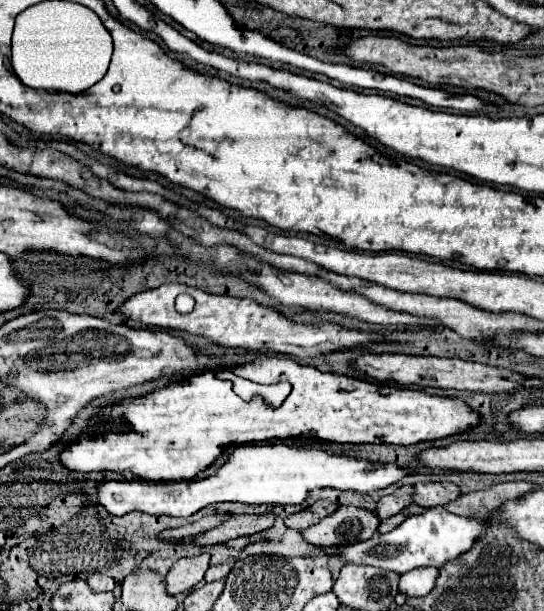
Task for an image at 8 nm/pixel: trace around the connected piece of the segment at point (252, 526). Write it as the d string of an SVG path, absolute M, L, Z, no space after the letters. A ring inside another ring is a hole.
M265 513L265 515L231 515L223 525L197 535L195 543L199 545L215 545L215 543L225 543L229 539L237 539L243 535L255 535L261 533L269 527L273 527L277 515L275 513Z

